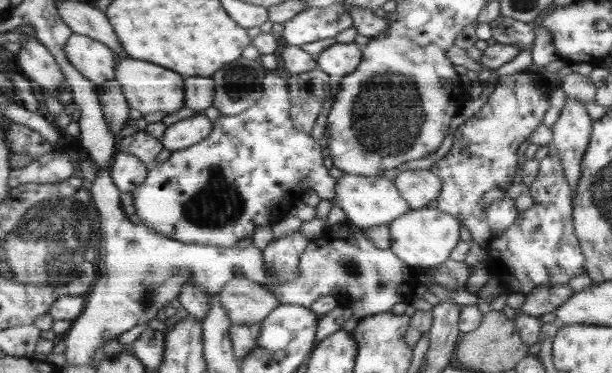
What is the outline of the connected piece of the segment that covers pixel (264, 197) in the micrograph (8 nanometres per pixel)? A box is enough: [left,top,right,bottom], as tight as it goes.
[133,72,336,248]

